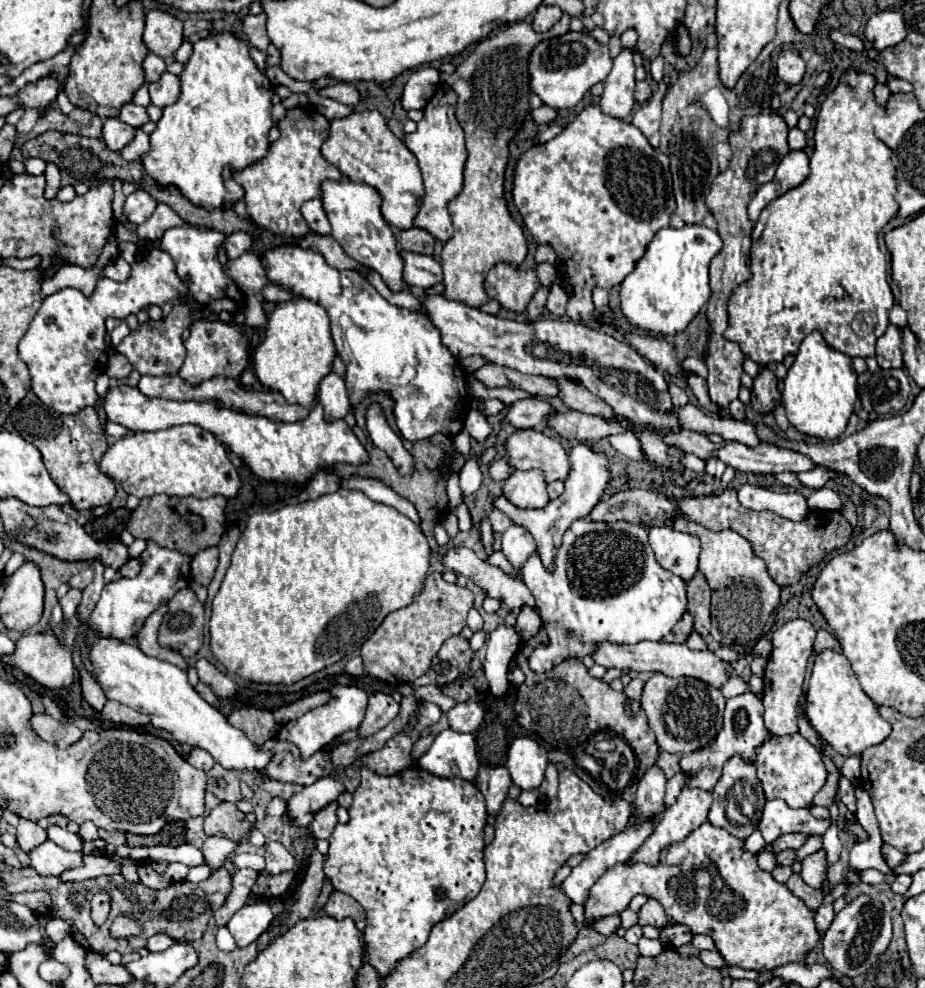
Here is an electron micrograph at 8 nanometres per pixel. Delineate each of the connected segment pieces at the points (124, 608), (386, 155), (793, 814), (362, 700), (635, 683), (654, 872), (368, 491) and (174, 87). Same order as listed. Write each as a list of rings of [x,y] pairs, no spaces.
[[[148,542],[148,548],[140,554],[142,572],[136,578],[120,578],[102,588],[102,596],[90,614],[90,626],[100,630],[104,636],[114,636],[118,640],[130,640],[138,634],[146,618],[158,610],[162,604],[170,602],[172,596],[186,588],[190,582],[190,556],[184,556],[176,550],[168,550],[158,546],[156,542]]]
[[[366,110],[366,112],[352,112],[350,116],[346,118],[336,118],[330,122],[330,138],[324,142],[322,146],[322,154],[324,158],[334,164],[348,180],[352,182],[362,182],[362,184],[368,184],[372,188],[376,188],[382,196],[382,206],[380,206],[380,212],[384,216],[384,220],[400,230],[406,230],[412,226],[412,220],[414,216],[418,214],[418,208],[420,208],[420,198],[422,198],[422,192],[424,192],[424,186],[422,186],[422,174],[420,174],[420,168],[418,168],[418,160],[416,156],[404,146],[402,140],[398,140],[390,128],[386,126],[386,120],[382,118],[382,114],[378,110]]]
[[[768,800],[758,824],[764,840],[770,844],[782,834],[806,832],[806,834],[824,834],[830,826],[830,820],[816,820],[808,808],[790,808],[784,800]]]
[[[334,686],[330,692],[332,692],[332,700],[328,704],[306,712],[302,718],[294,722],[286,722],[278,732],[280,740],[288,740],[298,746],[300,756],[304,760],[308,760],[314,752],[322,750],[328,742],[332,742],[332,738],[344,734],[346,730],[356,730],[364,720],[366,706],[368,706],[368,694],[364,690],[356,686]]]
[[[634,678],[634,680],[624,688],[624,694],[626,694],[630,700],[640,700],[642,688],[644,688],[644,682],[638,680],[638,678]]]
[[[704,822],[682,842],[668,846],[662,852],[660,866],[618,864],[610,868],[594,884],[594,888],[590,888],[590,896],[584,904],[584,916],[588,920],[600,920],[604,916],[620,914],[628,908],[630,900],[636,894],[648,894],[664,906],[672,922],[686,924],[694,934],[712,936],[716,948],[730,966],[740,966],[748,970],[770,970],[788,962],[804,962],[808,952],[812,952],[820,940],[820,934],[814,926],[814,912],[808,910],[806,904],[786,888],[786,884],[776,882],[770,872],[760,870],[756,864],[756,856],[744,852],[742,844],[742,840],[728,834],[726,830],[714,828],[710,822]]]
[[[354,474],[354,476],[349,479],[347,486],[349,489],[364,492],[364,494],[366,494],[370,500],[374,500],[374,502],[380,502],[380,504],[386,504],[386,506],[396,508],[398,512],[402,512],[404,516],[408,516],[408,518],[414,520],[414,522],[420,522],[420,518],[418,518],[418,514],[416,514],[416,508],[414,508],[408,500],[400,498],[392,488],[388,488],[388,486],[382,484],[380,480],[360,478],[360,476]]]
[[[164,72],[162,78],[158,82],[148,84],[148,88],[150,88],[152,104],[158,106],[158,108],[164,108],[164,106],[170,106],[178,100],[178,96],[180,96],[180,78],[170,74],[170,72]]]

